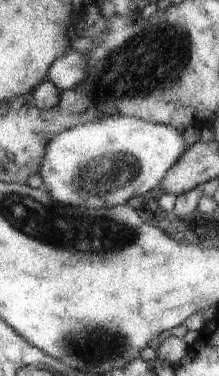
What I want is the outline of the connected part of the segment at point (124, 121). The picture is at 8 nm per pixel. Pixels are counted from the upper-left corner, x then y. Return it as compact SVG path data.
M107 116L55 136L45 152L40 176L61 204L77 208L117 208L161 183L187 150L181 132L171 123L147 122L129 116Z

